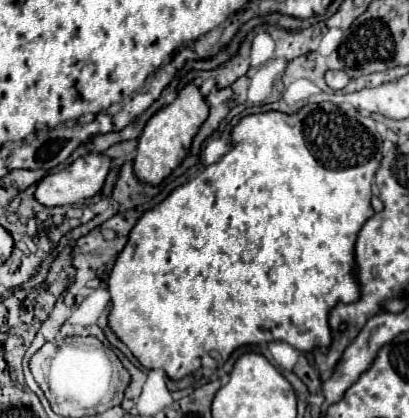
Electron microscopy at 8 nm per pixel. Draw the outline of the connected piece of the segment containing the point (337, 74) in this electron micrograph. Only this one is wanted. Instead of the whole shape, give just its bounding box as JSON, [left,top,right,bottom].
[325,70,349,90]

